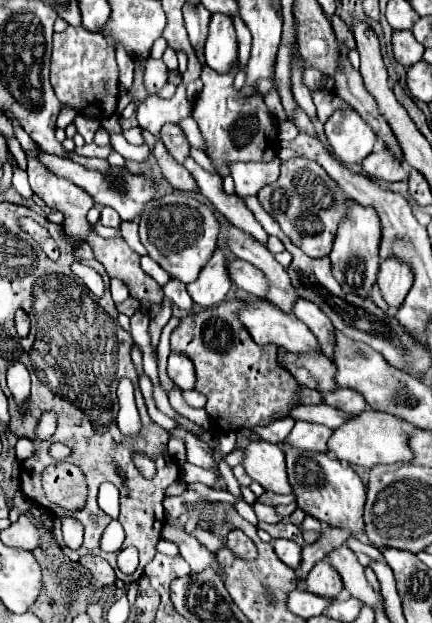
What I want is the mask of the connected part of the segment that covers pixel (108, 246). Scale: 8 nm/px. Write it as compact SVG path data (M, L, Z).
M91 232L87 244L93 248L95 258L105 266L109 276L115 276L127 284L129 294L135 300L149 300L155 304L161 302L161 286L141 270L141 256L133 252L121 236L105 240Z

